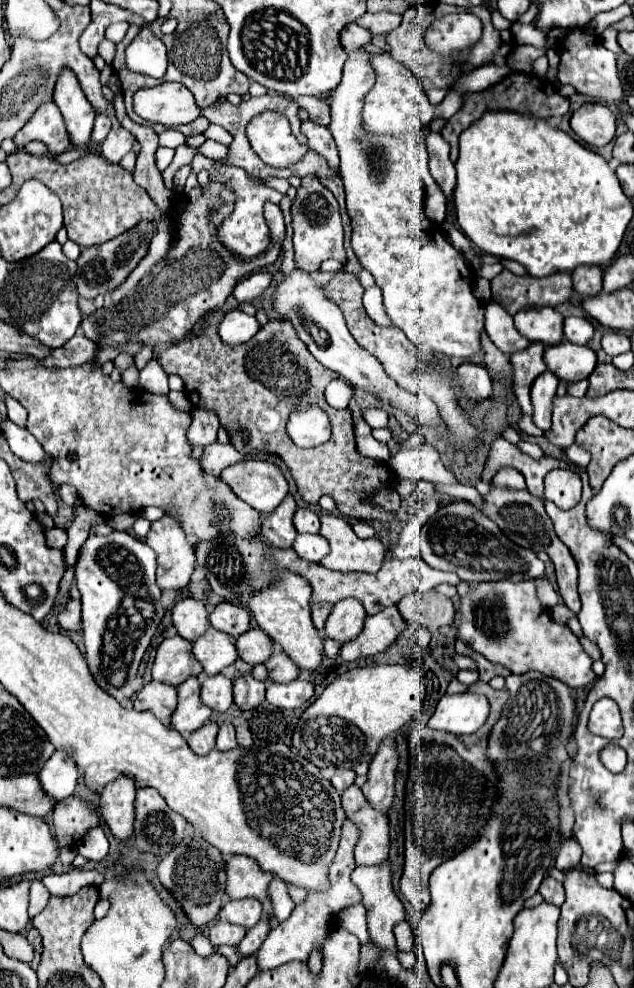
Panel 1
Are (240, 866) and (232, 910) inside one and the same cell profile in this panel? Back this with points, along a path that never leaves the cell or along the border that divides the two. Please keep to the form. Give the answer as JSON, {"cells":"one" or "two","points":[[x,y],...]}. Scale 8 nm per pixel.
{"cells":"two","points":[[227,899],[239,900],[245,897],[256,897],[263,904],[264,910]]}

